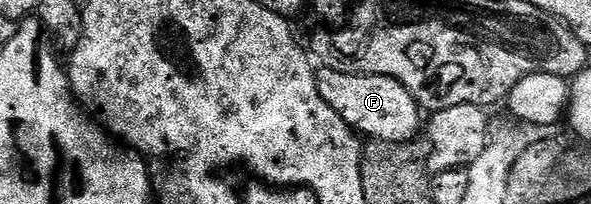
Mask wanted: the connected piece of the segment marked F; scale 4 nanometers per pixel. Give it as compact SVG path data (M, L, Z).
M324 67L316 70L319 95L362 138L375 141L412 142L413 136L423 129L423 110L416 99L399 83L383 75L370 73L340 73Z

